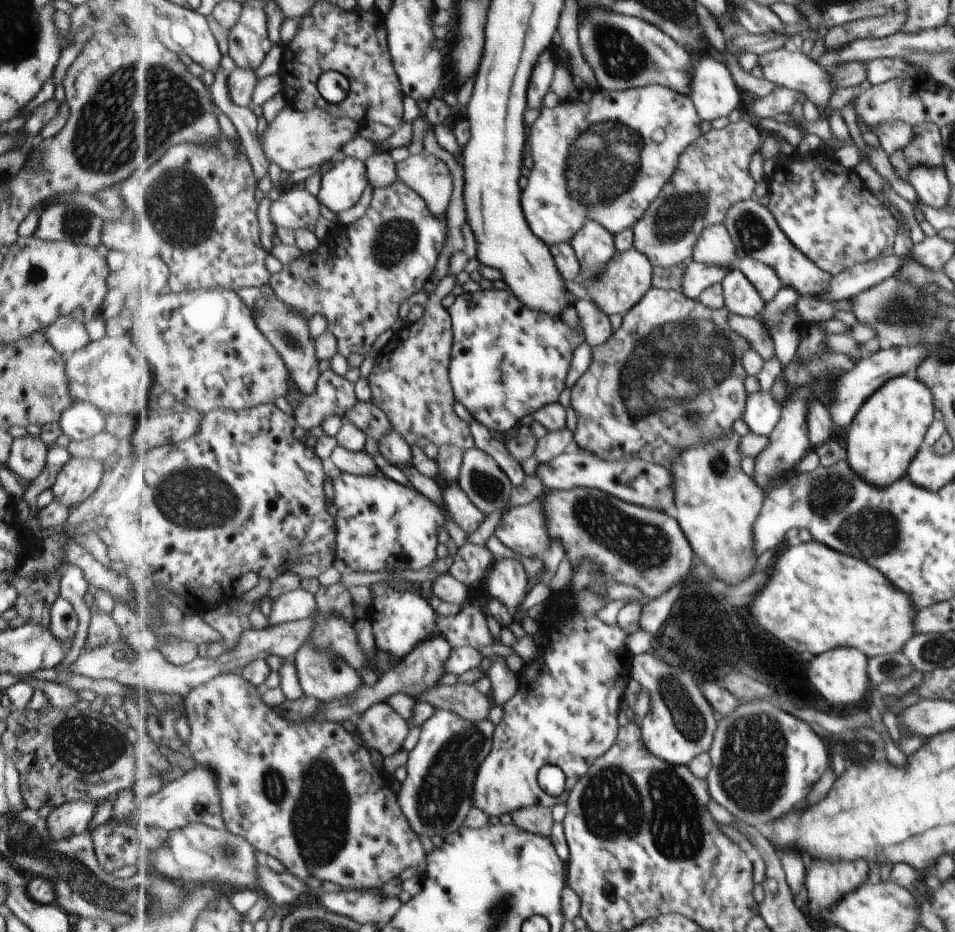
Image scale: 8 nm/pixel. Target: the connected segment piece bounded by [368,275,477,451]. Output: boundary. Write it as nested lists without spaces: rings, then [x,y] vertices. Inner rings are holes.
[[[455,275],[447,276],[429,298],[425,316],[414,323],[400,325],[393,338],[376,354],[368,377],[372,403],[389,416],[394,430],[411,446],[425,448],[427,444],[435,444],[440,448],[455,445],[464,451],[477,447],[470,424],[457,414],[450,376],[454,328],[452,314],[443,306],[443,300],[456,284]]]

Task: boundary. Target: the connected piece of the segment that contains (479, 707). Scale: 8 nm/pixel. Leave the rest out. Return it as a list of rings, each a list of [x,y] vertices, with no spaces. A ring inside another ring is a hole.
[[[463,682],[449,686],[439,685],[415,698],[418,702],[427,702],[437,709],[453,711],[474,723],[487,720],[493,705],[491,697],[483,694],[475,685]]]

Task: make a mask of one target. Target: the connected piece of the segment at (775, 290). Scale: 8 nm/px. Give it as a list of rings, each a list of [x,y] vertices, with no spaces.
[[[747,257],[739,262],[737,268],[757,287],[766,303],[775,300],[784,287],[777,271],[762,260]]]

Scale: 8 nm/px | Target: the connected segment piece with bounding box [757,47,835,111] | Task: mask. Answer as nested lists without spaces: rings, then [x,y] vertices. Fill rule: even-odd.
[[[783,47],[757,57],[765,79],[777,87],[800,90],[805,100],[810,100],[819,111],[835,90],[825,70],[800,51],[790,52]]]

